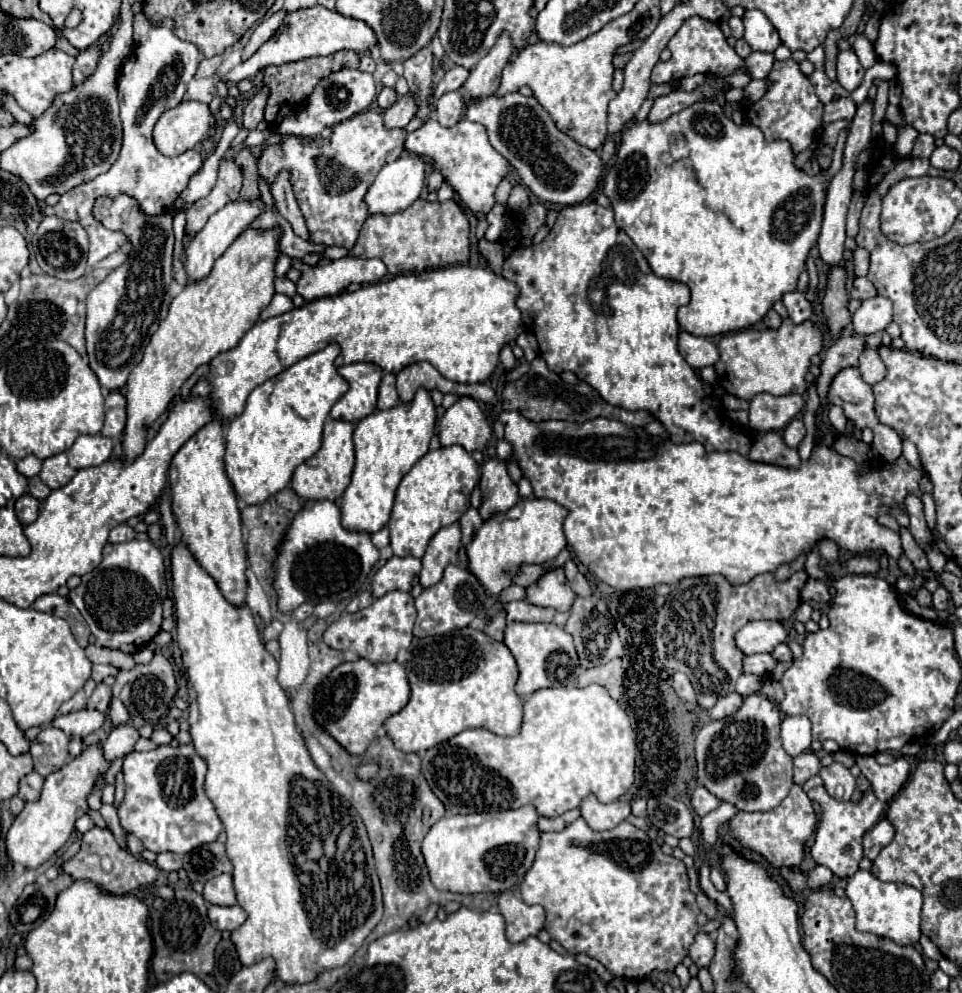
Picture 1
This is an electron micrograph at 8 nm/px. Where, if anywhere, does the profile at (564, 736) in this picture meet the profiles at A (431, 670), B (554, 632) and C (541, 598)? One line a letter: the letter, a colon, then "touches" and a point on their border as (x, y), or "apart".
A: touches (483, 728)
B: touches (549, 687)
C: apart

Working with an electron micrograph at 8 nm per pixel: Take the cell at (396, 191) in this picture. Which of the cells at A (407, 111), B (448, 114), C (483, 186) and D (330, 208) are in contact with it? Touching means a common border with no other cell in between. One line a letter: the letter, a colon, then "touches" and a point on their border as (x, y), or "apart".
A: apart
B: apart
C: touches (420, 155)
D: touches (374, 180)

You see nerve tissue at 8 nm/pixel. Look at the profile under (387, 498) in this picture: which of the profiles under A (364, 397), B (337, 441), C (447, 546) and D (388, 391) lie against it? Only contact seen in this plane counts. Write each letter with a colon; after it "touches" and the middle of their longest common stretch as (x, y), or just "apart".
A: touches (363, 417)
B: touches (354, 460)
C: apart
D: touches (388, 408)

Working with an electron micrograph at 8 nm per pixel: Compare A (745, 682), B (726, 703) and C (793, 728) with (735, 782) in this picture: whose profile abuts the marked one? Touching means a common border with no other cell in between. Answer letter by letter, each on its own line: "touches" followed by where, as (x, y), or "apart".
A: touches (750, 694)
B: touches (730, 714)
C: touches (781, 740)

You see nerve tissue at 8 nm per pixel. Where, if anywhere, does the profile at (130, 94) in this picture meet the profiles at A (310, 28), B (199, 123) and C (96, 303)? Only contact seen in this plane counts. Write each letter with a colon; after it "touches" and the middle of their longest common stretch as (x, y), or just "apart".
A: apart
B: touches (152, 136)
C: touches (138, 209)

